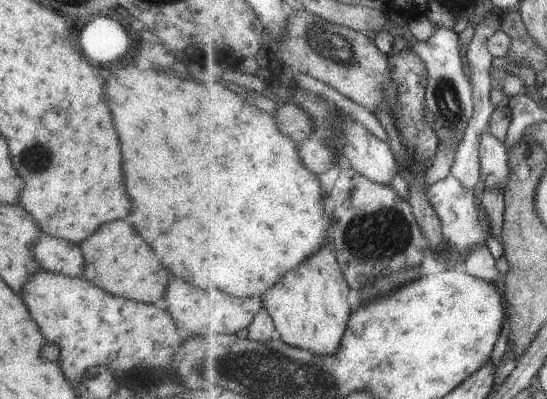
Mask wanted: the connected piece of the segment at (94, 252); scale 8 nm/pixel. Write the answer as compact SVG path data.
M105 223L93 235L89 235L87 241L78 244L85 259L83 277L93 285L109 291L111 295L123 295L143 303L155 303L157 299L163 299L165 287L169 283L169 271L159 263L151 247L139 237L139 233L135 233L129 223Z

